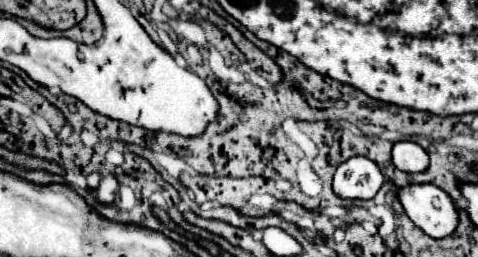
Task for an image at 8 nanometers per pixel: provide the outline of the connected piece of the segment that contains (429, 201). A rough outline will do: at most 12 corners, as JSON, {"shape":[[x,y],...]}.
{"shape":[[435,184],[399,188],[405,214],[431,238],[457,228],[451,198]]}

